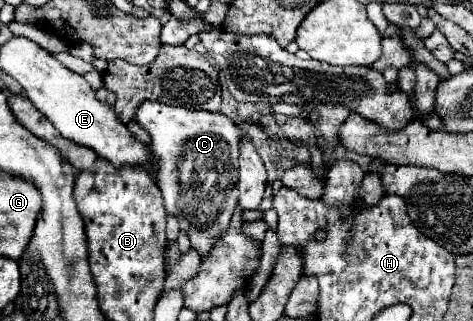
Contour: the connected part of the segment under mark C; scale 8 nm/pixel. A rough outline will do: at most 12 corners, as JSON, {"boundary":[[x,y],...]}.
{"boundary":[[143,103],[165,209],[205,257],[237,207],[241,131]]}

